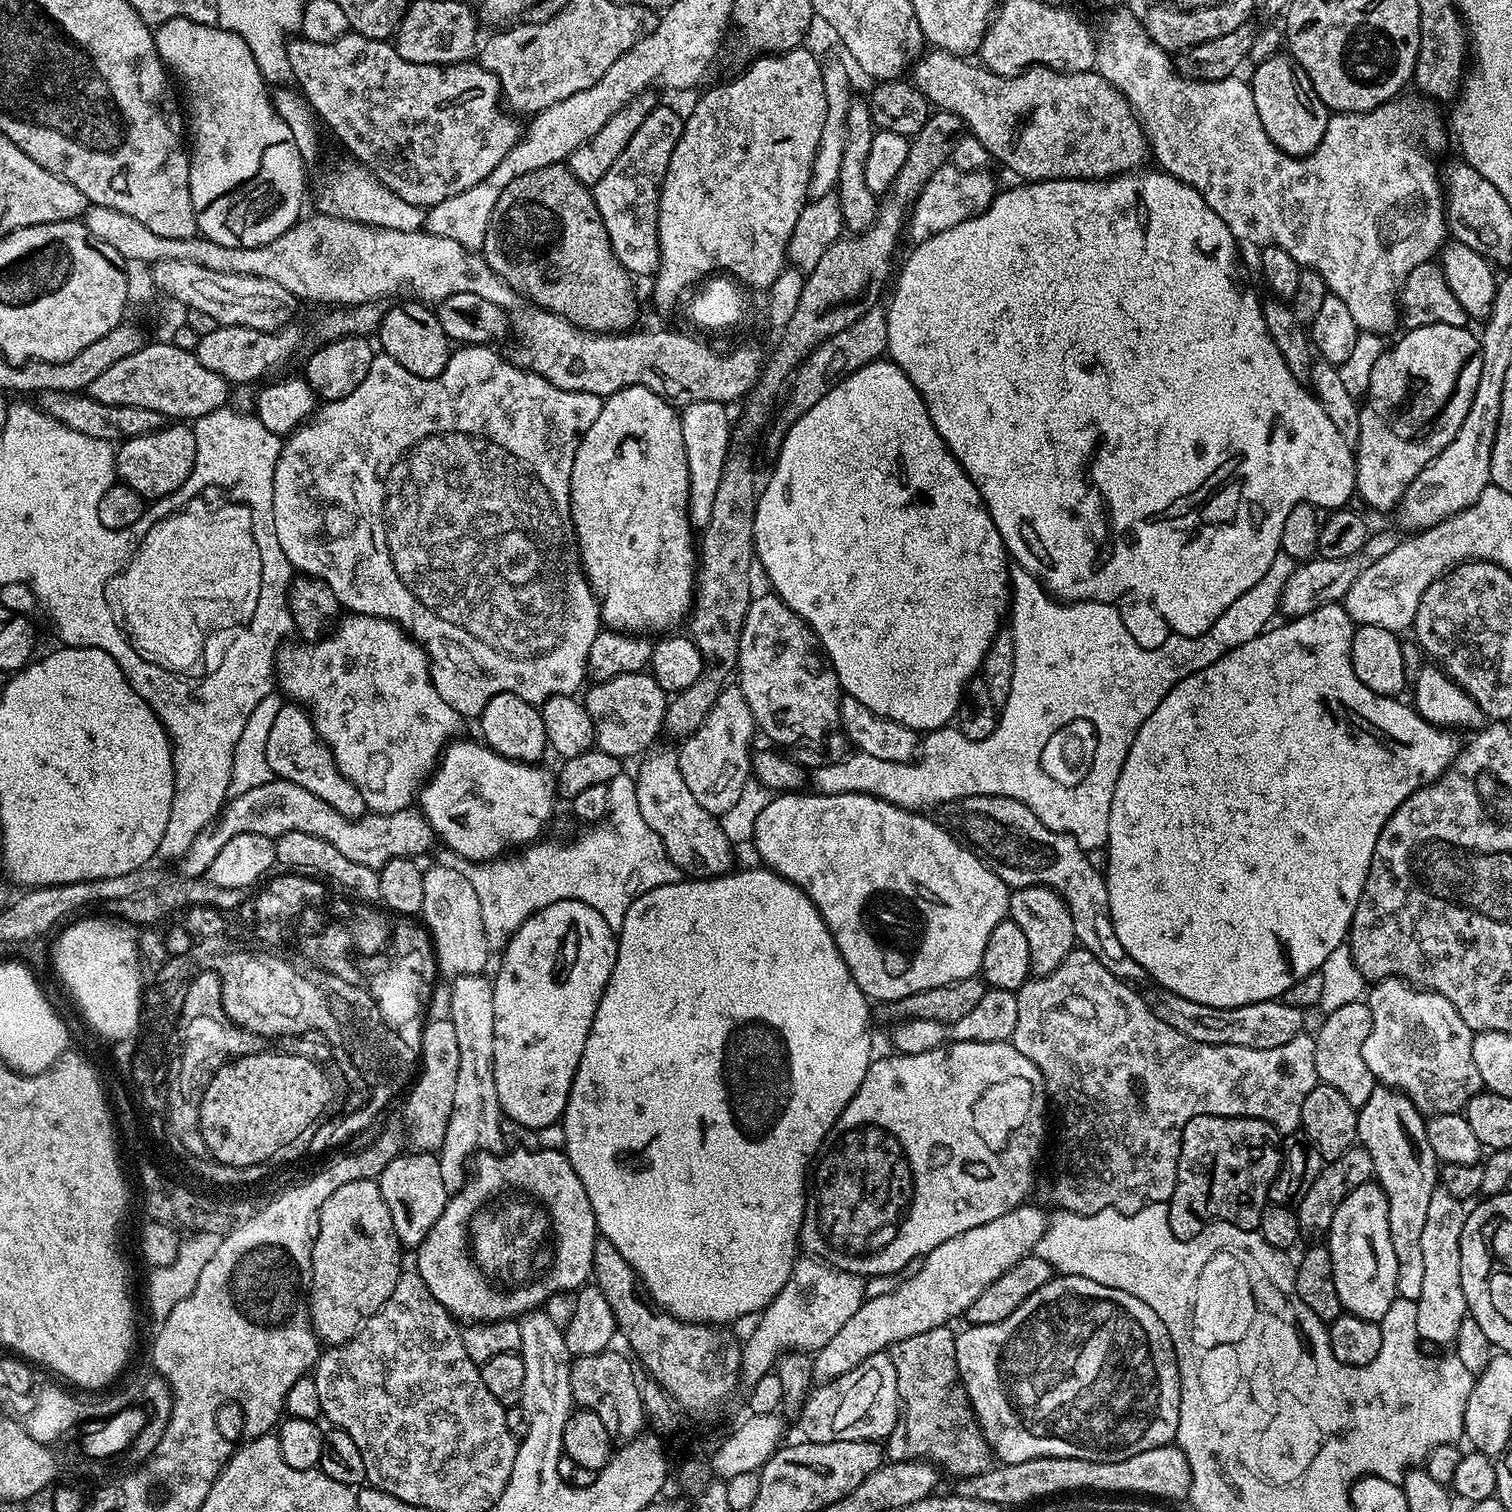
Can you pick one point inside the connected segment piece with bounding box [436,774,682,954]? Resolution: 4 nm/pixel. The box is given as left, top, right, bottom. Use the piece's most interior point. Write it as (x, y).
(608, 868)

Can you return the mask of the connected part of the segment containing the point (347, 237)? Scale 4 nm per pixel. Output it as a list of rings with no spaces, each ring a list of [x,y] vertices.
[[[97,204],[91,205],[88,211],[84,213],[82,223],[88,227],[90,234],[94,234],[94,238],[106,242],[106,246],[114,246],[114,250],[118,250],[121,261],[137,260],[138,263],[145,264],[145,266],[166,262],[167,260],[194,262],[200,266],[206,266],[208,270],[218,270],[224,274],[242,274],[243,276],[253,276],[254,278],[266,278],[270,282],[278,282],[278,286],[282,286],[282,290],[286,290],[291,296],[296,297],[297,301],[318,300],[324,304],[332,304],[328,306],[355,306],[357,304],[376,302],[381,299],[379,296],[384,296],[387,292],[396,292],[399,288],[409,288],[416,295],[413,297],[417,301],[439,302],[450,298],[450,294],[478,294],[480,292],[480,284],[482,284],[480,280],[484,278],[484,284],[486,284],[486,280],[494,275],[490,274],[490,269],[492,268],[479,251],[462,246],[458,242],[454,242],[452,238],[435,236],[433,232],[427,230],[403,232],[402,230],[375,228],[369,224],[350,222],[346,218],[334,218],[333,216],[321,216],[319,214],[311,215],[305,215],[297,220],[294,226],[290,226],[290,230],[286,230],[286,234],[278,234],[278,238],[274,238],[274,242],[266,242],[266,246],[250,246],[249,248],[243,248],[242,246],[218,246],[218,242],[210,242],[205,236],[199,234],[190,238],[162,238],[162,234],[154,234],[154,230],[149,230],[146,226],[142,226],[142,222],[138,222],[138,218],[130,218],[130,214],[122,214],[122,210],[110,210],[110,206],[98,206]]]

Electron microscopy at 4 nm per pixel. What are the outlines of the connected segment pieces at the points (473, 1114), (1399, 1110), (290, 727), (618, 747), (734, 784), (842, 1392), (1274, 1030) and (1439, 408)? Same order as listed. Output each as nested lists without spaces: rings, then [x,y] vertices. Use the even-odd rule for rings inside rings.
[[[484,974],[455,977],[448,996],[447,1015],[454,1022],[458,1037],[458,1082],[454,1082],[454,1106],[438,1159],[442,1182],[450,1194],[464,1185],[466,1169],[473,1157],[499,1153],[506,1144],[500,1129],[498,1090],[494,1086],[494,994],[492,980],[486,977]]]
[[[1378,1086],[1374,1094],[1370,1094],[1370,1102],[1356,1113],[1356,1135],[1374,1162],[1375,1183],[1386,1194],[1390,1210],[1390,1242],[1394,1242],[1394,1258],[1398,1258],[1397,1297],[1417,1301],[1425,1274],[1422,1226],[1426,1223],[1430,1194],[1438,1186],[1438,1161],[1430,1146],[1425,1117],[1405,1092]]]
[[[285,702],[282,710],[278,710],[266,741],[266,762],[270,762],[273,777],[294,782],[294,786],[302,786],[302,790],[310,790],[310,794],[318,794],[322,802],[334,806],[334,810],[346,814],[346,818],[357,820],[359,816],[365,815],[364,799],[362,794],[358,794],[358,786],[354,786],[354,782],[350,782],[340,772],[332,752],[316,733],[307,708],[295,702]]]
[[[647,671],[620,674],[618,678],[596,682],[591,686],[592,689],[589,687],[583,693],[582,703],[594,722],[595,747],[619,758],[639,757],[647,753],[657,743],[656,735],[660,727],[665,727],[669,693],[664,692]]]
[[[739,686],[725,687],[724,691],[712,705],[703,724],[695,732],[683,737],[684,745],[679,745],[678,766],[682,770],[682,778],[686,778],[686,787],[694,794],[698,806],[709,812],[711,816],[721,817],[742,795],[742,786],[753,775],[752,758],[754,748],[748,743],[758,729],[750,706],[746,706],[746,698]]]
[[[888,1352],[867,1356],[837,1380],[830,1380],[813,1387],[798,1413],[803,1439],[813,1444],[835,1440],[883,1441],[900,1421],[900,1395],[898,1378]]]
[[[1156,990],[1150,996],[1150,1003],[1154,1014],[1158,1014],[1166,1026],[1174,1026],[1174,1030],[1186,1034],[1186,1038],[1194,1038],[1194,1042],[1206,1042],[1214,1046],[1274,1050],[1274,1046],[1286,1046],[1290,1038],[1305,1031],[1305,1009],[1286,1006],[1280,998],[1250,1002],[1246,1006],[1202,1006],[1202,1002],[1190,1002],[1190,998],[1182,998],[1182,994]]]
[[[1431,324],[1421,328],[1409,328],[1403,334],[1404,337],[1396,345],[1389,347],[1378,358],[1374,365],[1374,374],[1370,374],[1370,386],[1367,396],[1363,397],[1362,407],[1360,409],[1360,433],[1354,442],[1354,451],[1356,453],[1356,492],[1361,496],[1370,507],[1376,512],[1388,512],[1397,507],[1404,499],[1404,491],[1408,489],[1408,484],[1418,478],[1418,474],[1427,466],[1434,457],[1442,454],[1450,442],[1462,430],[1462,422],[1466,422],[1466,410],[1470,410],[1470,401],[1474,399],[1474,390],[1478,386],[1478,374],[1482,374],[1482,358],[1480,357],[1480,342],[1477,333],[1471,332],[1471,327],[1465,326],[1446,326],[1445,324]]]

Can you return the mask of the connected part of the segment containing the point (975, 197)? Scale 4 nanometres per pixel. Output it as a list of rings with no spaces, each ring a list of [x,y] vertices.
[[[948,162],[926,182],[920,197],[910,208],[906,221],[907,235],[912,235],[913,241],[919,242],[942,230],[950,230],[950,226],[958,226],[958,222],[985,212],[997,195],[998,187],[988,170],[964,172]]]

